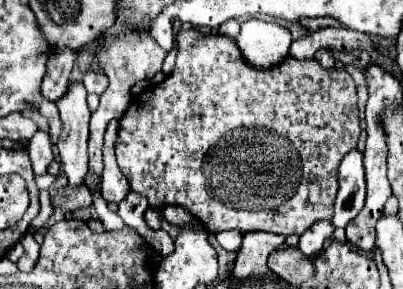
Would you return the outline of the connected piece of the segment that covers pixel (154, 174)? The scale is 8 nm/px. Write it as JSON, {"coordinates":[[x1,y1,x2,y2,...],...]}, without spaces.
{"coordinates":[[196,29,192,31,180,31,176,35,178,43,178,55,176,55,176,65,172,73,162,81,152,85,150,89,142,91,136,95,126,109,126,113,120,119,120,129,118,129,118,141,116,141,116,159,118,167,124,173,124,177,130,183,130,189,138,195,144,195,150,203,152,209,162,209,166,205,180,205,186,211,190,211,204,229,210,233,220,233,228,229,236,229,240,233,252,233,252,231,268,231,268,233,278,233,278,235,302,235,314,221,320,219,332,219,332,205,334,197,338,191,338,165,342,157,356,147,358,137,360,137,360,125,358,125,358,103,356,103,356,85,348,71,338,71,338,69,322,69,316,59,292,59,286,57,278,65,270,69,256,69,248,65,236,47,236,41,220,35,220,33,210,33,204,35]]}

